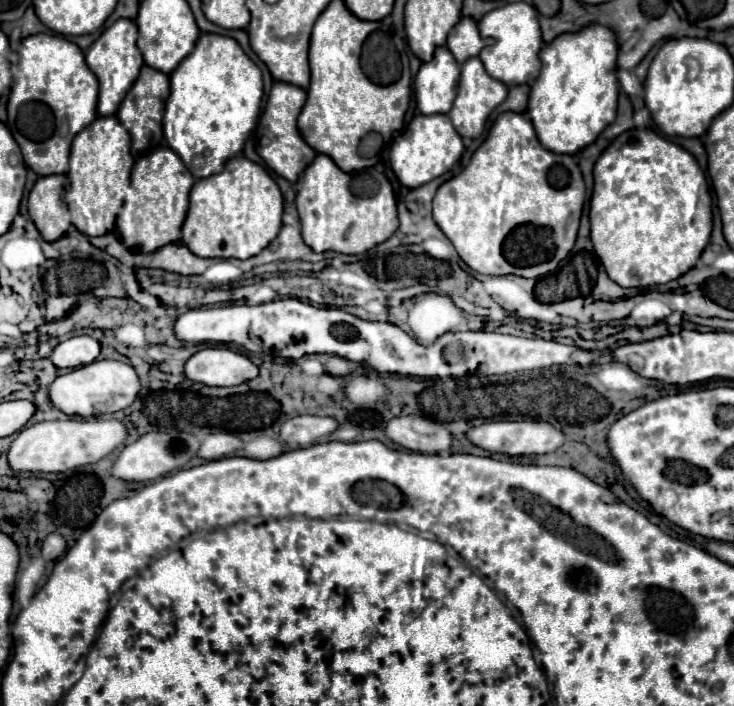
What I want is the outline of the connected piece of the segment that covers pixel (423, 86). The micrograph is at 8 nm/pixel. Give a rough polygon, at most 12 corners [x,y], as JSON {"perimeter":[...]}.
{"perimeter":[[446,46],[414,78],[422,114],[446,114],[458,64]]}

